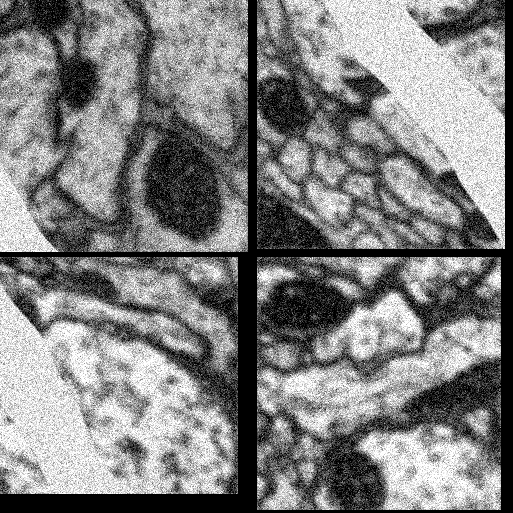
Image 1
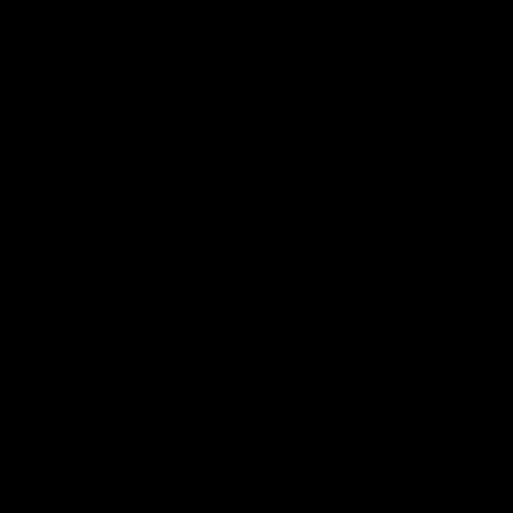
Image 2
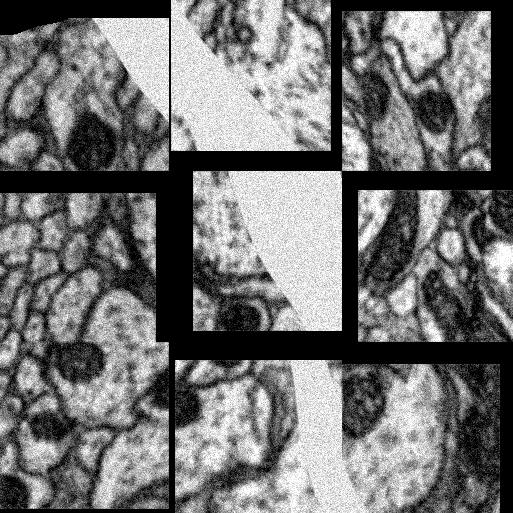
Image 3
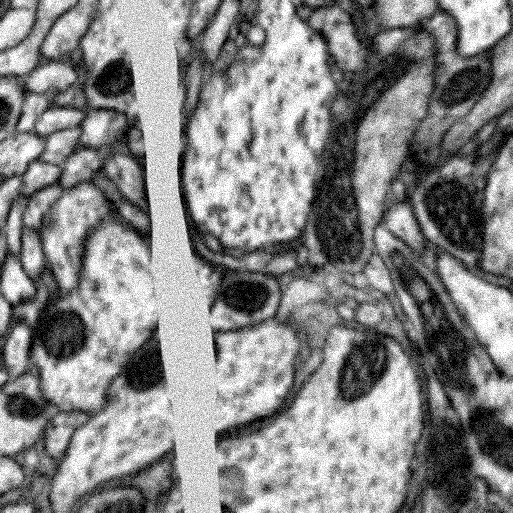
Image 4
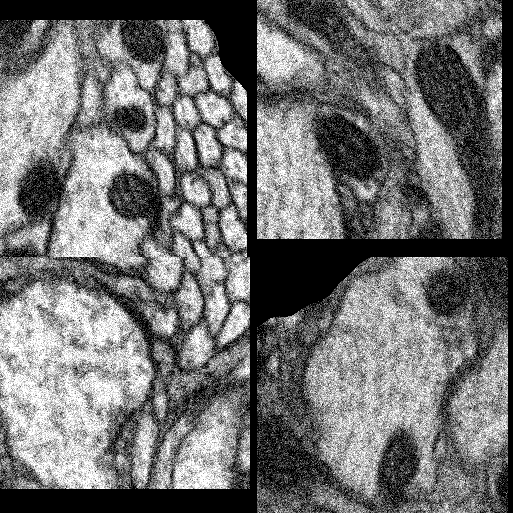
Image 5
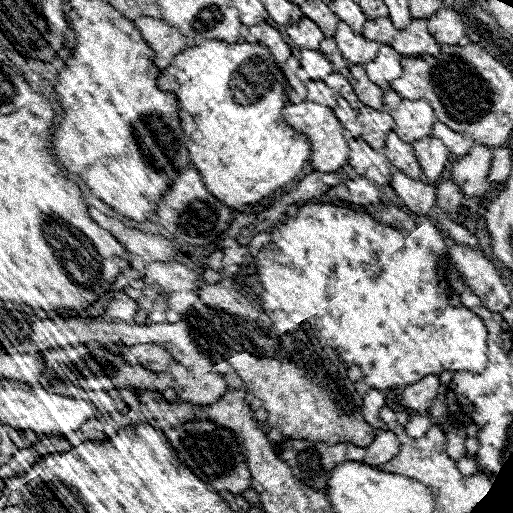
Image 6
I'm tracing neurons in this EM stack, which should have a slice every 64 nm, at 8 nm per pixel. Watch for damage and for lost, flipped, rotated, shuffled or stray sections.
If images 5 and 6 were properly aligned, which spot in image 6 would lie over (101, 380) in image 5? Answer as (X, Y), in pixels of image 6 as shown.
(399, 261)

